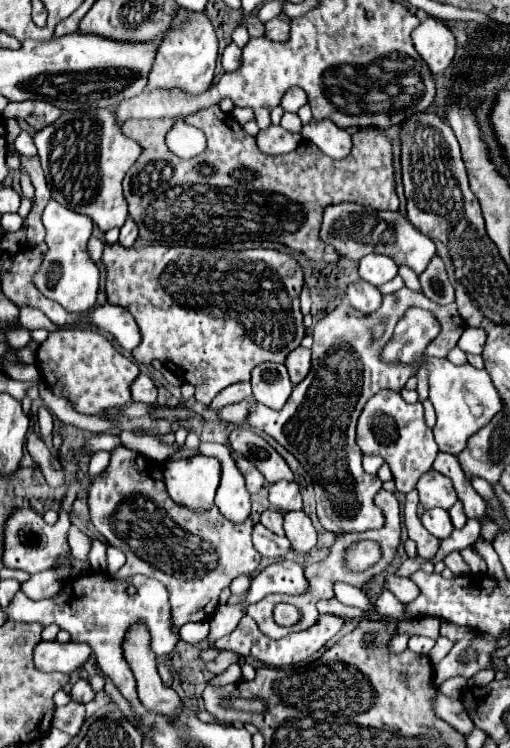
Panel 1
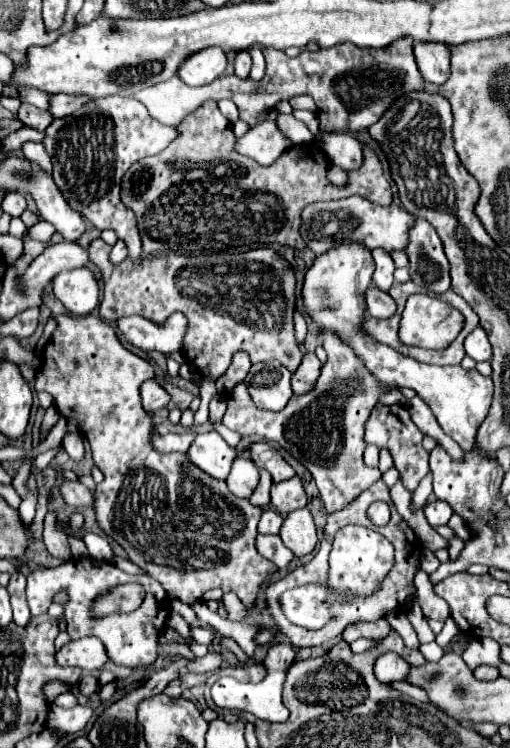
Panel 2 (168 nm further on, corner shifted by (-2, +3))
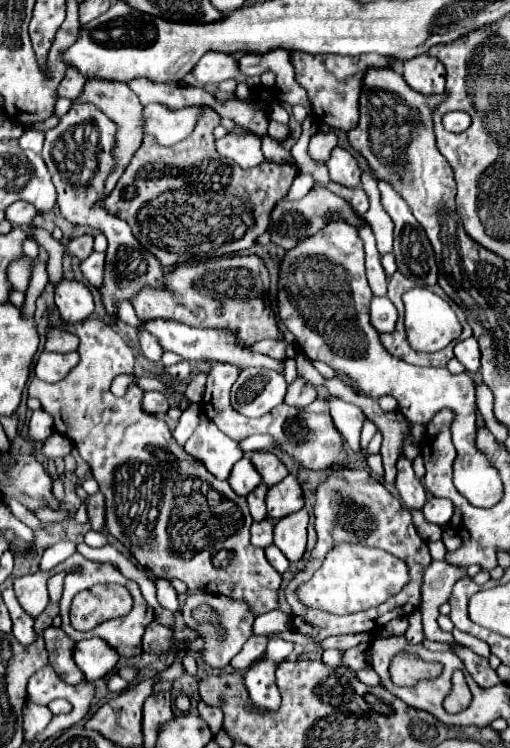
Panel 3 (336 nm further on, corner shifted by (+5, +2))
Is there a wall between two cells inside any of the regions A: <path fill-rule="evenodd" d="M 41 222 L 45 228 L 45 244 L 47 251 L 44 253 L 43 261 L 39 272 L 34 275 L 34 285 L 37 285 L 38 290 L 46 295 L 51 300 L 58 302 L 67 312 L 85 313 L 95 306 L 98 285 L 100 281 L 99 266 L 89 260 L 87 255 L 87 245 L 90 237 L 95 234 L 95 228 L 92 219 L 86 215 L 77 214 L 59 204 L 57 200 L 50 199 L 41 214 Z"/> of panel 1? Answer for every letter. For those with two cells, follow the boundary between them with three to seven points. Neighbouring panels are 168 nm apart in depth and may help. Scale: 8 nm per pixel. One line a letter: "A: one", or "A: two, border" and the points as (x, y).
A: one

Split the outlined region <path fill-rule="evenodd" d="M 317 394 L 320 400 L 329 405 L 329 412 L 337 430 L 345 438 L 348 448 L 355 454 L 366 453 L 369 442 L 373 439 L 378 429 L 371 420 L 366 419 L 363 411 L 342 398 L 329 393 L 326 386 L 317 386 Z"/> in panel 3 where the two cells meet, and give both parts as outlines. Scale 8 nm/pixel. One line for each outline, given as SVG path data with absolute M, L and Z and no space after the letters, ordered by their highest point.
M317 386L317 394L320 400L324 400L329 405L329 412L337 430L345 438L348 448L355 454L361 454L360 433L363 421L366 420L363 411L342 398L329 393L326 386Z
M366 419L363 421L363 427L360 433L360 447L362 452L366 453L368 444L371 442L371 439L373 439L373 436L377 431L377 426L375 426L371 420Z

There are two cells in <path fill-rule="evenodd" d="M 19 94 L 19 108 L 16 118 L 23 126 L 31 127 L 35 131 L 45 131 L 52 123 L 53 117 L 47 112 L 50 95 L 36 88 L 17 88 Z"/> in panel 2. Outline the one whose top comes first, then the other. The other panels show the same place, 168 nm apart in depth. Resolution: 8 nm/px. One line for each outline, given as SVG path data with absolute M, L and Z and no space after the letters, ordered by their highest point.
M17 88L20 103L27 103L41 110L47 110L50 95L36 88Z
M20 103L16 118L23 126L31 127L35 131L45 131L52 123L53 117L47 110L41 110L27 103Z

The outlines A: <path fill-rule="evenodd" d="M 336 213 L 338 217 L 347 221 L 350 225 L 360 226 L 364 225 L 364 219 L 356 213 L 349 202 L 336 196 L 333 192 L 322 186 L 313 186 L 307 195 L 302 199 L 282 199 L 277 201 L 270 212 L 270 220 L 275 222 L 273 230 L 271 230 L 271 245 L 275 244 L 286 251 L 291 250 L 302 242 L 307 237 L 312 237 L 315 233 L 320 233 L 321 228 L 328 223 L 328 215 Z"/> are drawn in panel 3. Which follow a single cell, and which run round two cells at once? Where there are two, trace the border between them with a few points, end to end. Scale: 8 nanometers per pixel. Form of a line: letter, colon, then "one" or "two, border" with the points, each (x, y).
A: one

